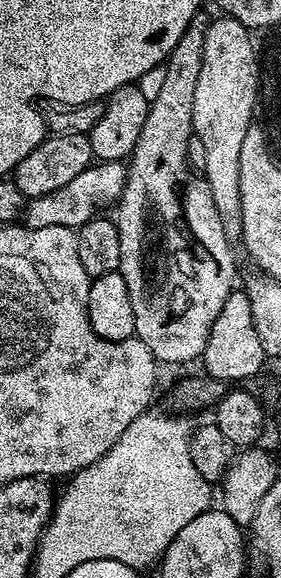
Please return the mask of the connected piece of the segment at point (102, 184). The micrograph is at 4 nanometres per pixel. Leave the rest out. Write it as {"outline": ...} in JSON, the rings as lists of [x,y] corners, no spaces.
{"outline":[[[108,160],[98,161],[92,163],[81,174],[77,174],[77,177],[66,186],[61,186],[60,190],[50,191],[49,194],[32,197],[25,205],[22,213],[22,221],[24,227],[31,229],[40,229],[43,226],[55,226],[61,225],[66,228],[78,229],[85,222],[92,219],[92,217],[98,215],[98,213],[106,211],[107,207],[114,207],[123,193],[124,184],[127,181],[127,167],[122,161]]]}

